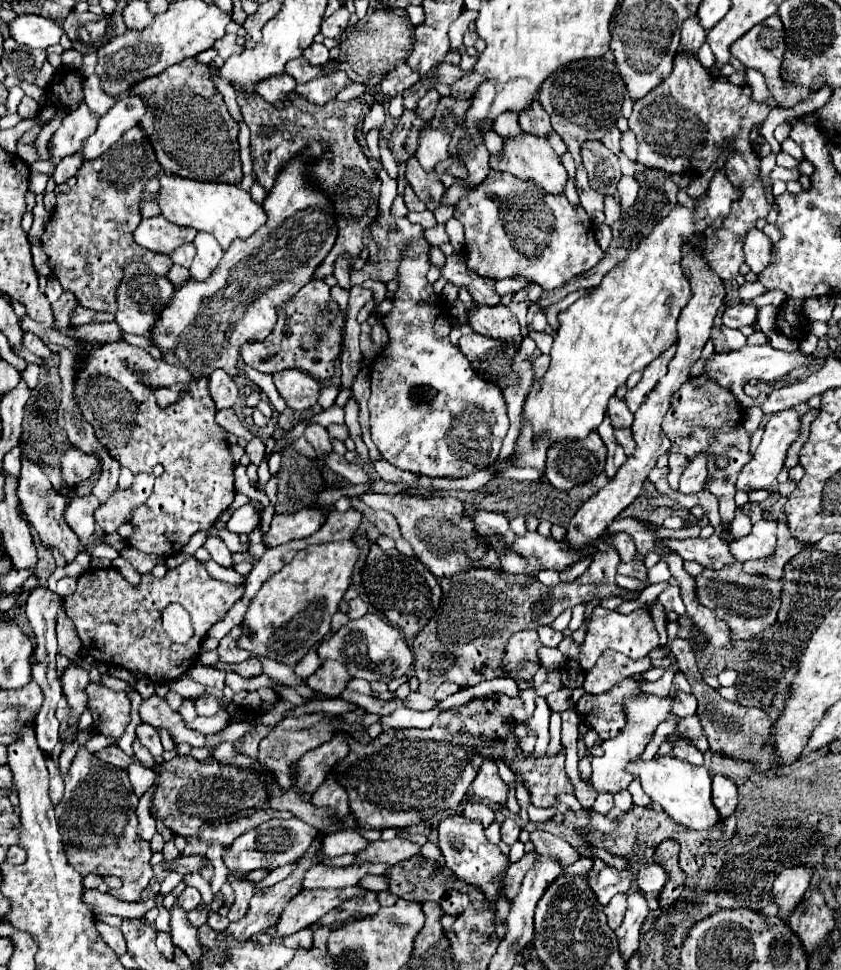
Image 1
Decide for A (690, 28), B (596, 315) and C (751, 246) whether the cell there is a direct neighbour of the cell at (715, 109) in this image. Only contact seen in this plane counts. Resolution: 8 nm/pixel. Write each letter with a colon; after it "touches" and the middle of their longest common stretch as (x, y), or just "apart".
A: touches (688, 51)
B: touches (722, 221)
C: touches (744, 243)

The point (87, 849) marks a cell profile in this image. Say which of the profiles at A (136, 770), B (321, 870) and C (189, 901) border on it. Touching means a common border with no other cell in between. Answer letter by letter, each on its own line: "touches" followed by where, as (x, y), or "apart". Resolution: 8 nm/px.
A: touches (132, 784)
B: apart
C: apart

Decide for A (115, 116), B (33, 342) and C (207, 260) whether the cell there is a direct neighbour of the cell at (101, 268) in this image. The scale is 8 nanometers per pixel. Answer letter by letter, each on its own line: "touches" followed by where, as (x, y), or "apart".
A: touches (112, 143)
B: apart
C: apart

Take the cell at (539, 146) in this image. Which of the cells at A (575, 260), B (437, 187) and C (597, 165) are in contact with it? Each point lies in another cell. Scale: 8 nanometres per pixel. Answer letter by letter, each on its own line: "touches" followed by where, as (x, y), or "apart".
A: touches (523, 179)
B: apart
C: apart

